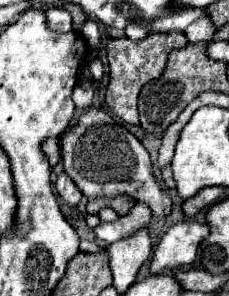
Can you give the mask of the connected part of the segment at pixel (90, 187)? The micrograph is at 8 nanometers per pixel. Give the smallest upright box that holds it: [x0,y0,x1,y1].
[61,109,171,217]

